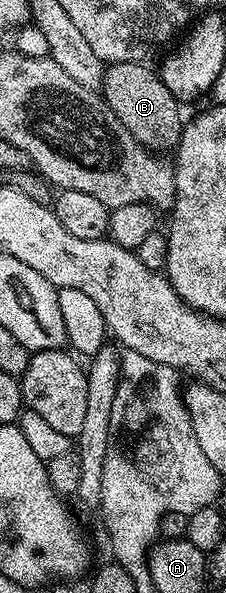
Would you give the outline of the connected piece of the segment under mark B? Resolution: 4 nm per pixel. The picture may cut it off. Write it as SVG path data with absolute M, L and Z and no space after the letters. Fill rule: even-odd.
M143 62L138 63L109 63L104 68L104 86L102 98L104 106L130 129L130 133L142 146L157 153L163 152L163 147L175 148L180 141L182 118L180 119L181 104L172 98L164 88L159 74L152 71Z

